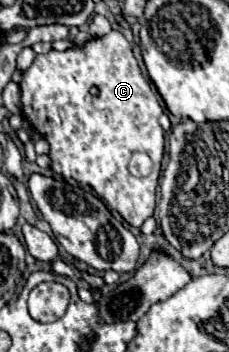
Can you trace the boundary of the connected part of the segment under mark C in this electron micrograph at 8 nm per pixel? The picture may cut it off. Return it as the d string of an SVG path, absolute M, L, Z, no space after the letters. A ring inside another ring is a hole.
M110 31L104 37L92 37L82 47L70 47L66 51L52 49L46 55L36 55L32 67L22 73L20 89L26 119L50 143L52 171L66 179L76 179L90 185L110 209L118 211L122 219L134 227L140 227L148 217L154 215L156 185L164 157L164 131L158 123L162 107L150 81L140 71L130 43L120 31ZM92 87L98 89L98 95L90 93ZM136 151L148 153L154 163L154 171L146 177L134 177L128 171L128 161Z

